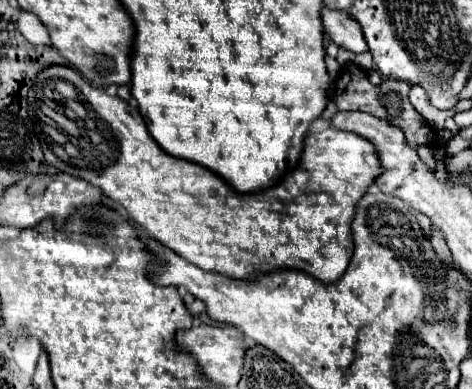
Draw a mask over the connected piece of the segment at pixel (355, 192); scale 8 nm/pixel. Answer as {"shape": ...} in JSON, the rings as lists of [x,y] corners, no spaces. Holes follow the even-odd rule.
{"shape":[[[60,65],[38,73],[36,83],[28,93],[28,115],[50,165],[92,183],[106,197],[118,201],[148,237],[160,241],[186,261],[204,271],[214,271],[232,279],[254,279],[254,273],[296,269],[316,277],[320,283],[336,283],[344,275],[354,253],[350,225],[356,205],[382,173],[376,147],[368,139],[328,127],[322,133],[310,133],[306,137],[306,149],[298,167],[292,169],[278,185],[262,189],[258,195],[240,195],[210,169],[164,153],[150,137],[138,109],[132,109],[120,97],[106,95],[104,89],[88,87],[76,71]],[[58,81],[70,83],[74,97],[64,97],[58,91]]]}

